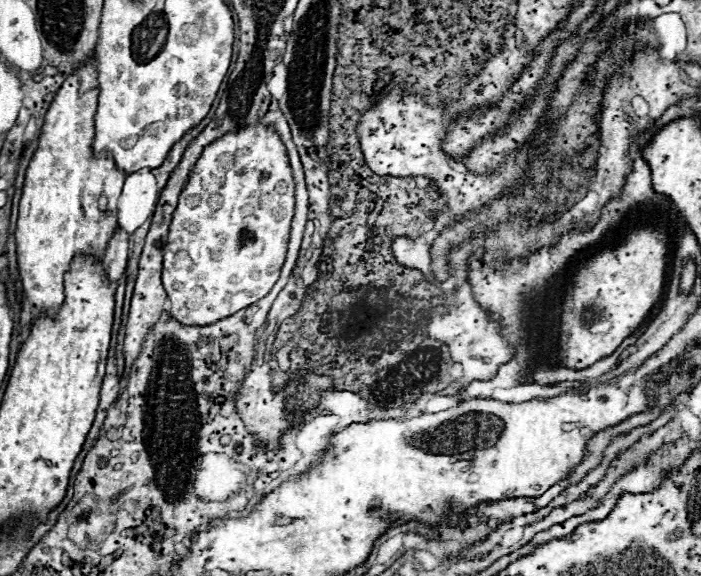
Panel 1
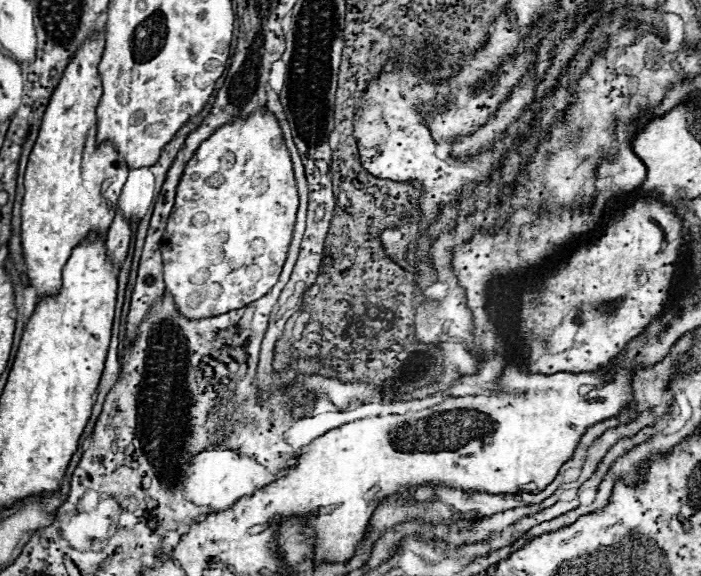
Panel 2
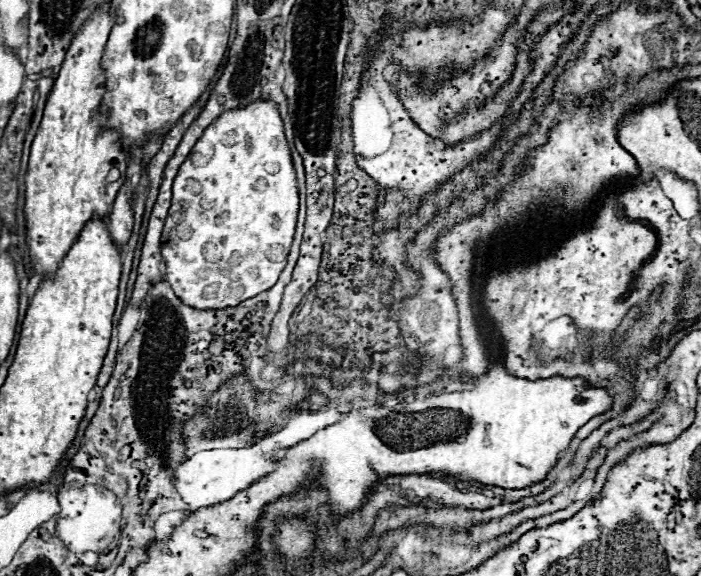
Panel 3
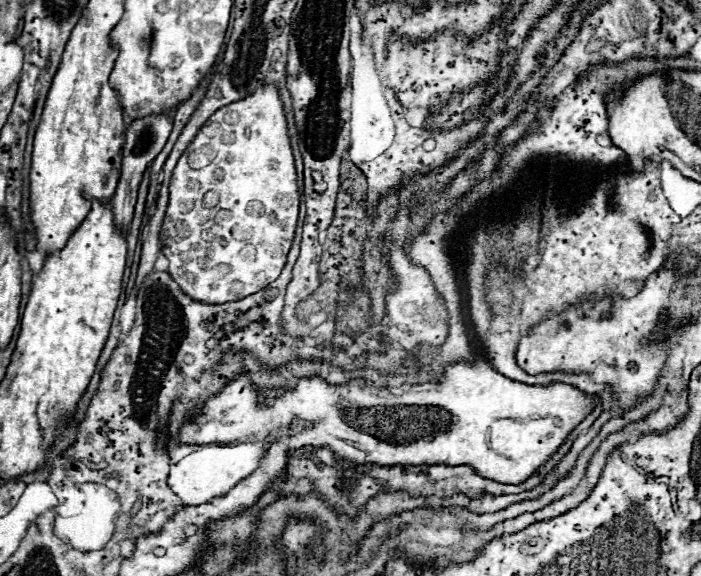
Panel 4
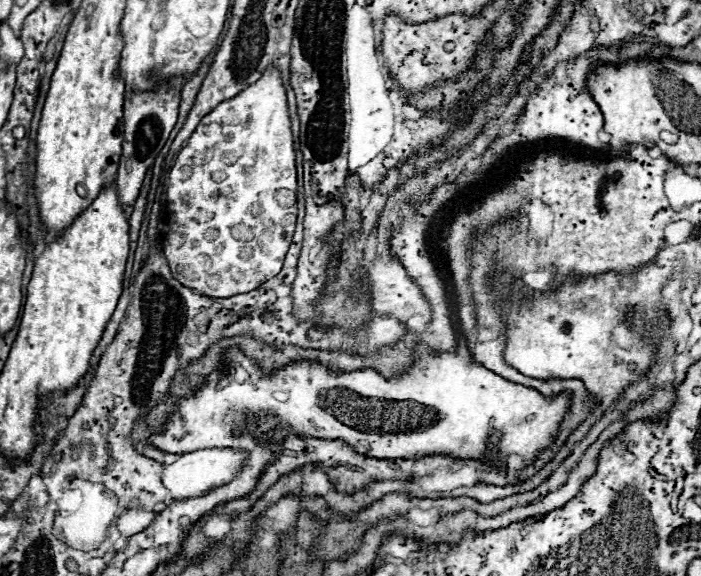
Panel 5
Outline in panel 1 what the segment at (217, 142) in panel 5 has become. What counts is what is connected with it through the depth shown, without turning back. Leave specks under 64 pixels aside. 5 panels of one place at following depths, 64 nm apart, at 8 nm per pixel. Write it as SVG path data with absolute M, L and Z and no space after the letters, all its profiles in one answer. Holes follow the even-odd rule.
M262 124L256 126L248 126L242 128L238 132L230 132L226 136L222 136L220 140L212 142L210 146L204 148L200 160L196 162L194 170L190 172L190 178L178 198L178 208L174 212L172 224L170 224L170 234L166 238L166 246L164 246L164 270L162 270L162 282L164 288L168 292L170 298L170 314L174 320L178 320L182 326L202 326L202 324L214 324L214 320L222 320L226 316L232 316L234 312L248 308L250 304L258 302L260 298L264 298L272 286L276 284L278 276L280 276L280 268L284 264L284 256L286 256L286 246L288 246L288 236L290 236L290 222L294 216L294 180L292 180L292 170L290 170L290 162L286 156L286 148L280 142L278 134L274 128L266 128Z

